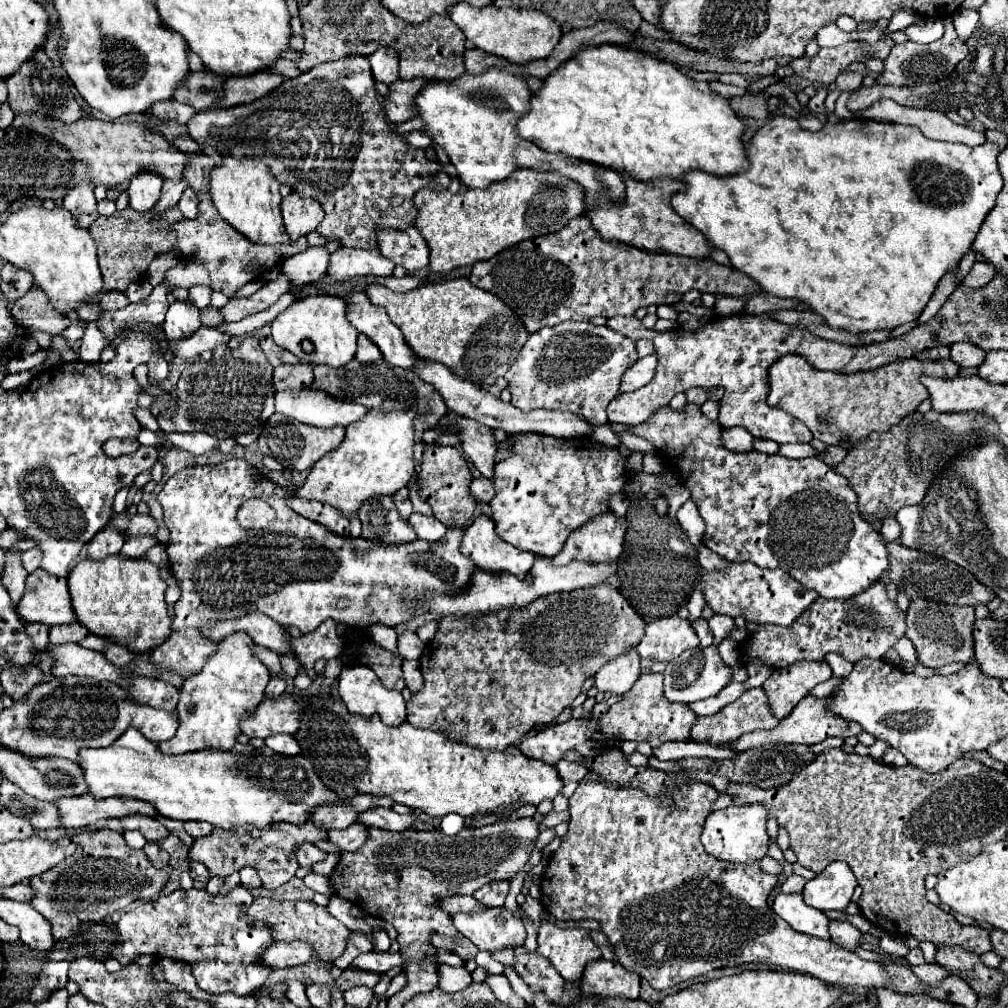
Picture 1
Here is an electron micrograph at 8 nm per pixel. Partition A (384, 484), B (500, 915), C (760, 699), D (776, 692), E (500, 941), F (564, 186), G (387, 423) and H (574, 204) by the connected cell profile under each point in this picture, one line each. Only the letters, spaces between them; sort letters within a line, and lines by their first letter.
A G
B E
C
D
F H

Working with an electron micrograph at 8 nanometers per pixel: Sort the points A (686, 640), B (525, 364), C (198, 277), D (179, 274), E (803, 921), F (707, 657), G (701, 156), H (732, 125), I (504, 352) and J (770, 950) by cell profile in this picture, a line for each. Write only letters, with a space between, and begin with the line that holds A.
A
B
C D
E
F
G H
I
J

